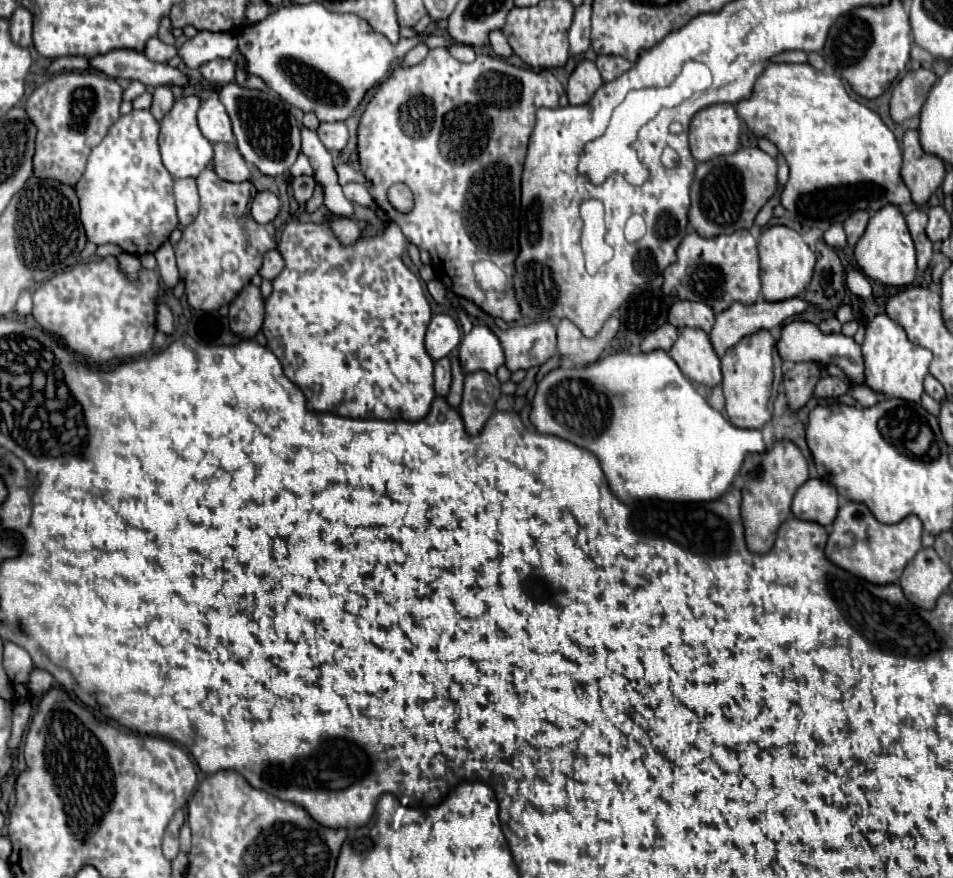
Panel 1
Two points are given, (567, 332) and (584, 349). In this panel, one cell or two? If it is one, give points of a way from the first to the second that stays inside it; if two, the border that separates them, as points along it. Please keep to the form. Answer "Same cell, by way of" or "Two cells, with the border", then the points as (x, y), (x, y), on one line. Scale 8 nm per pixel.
Same cell, by way of (567, 349)

